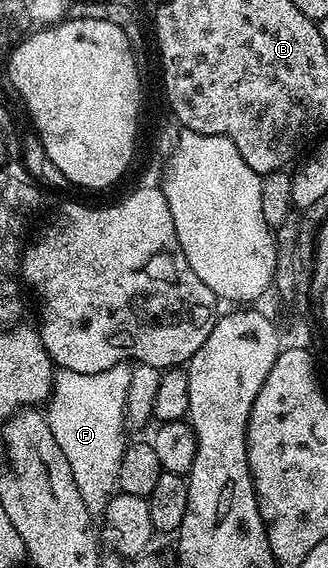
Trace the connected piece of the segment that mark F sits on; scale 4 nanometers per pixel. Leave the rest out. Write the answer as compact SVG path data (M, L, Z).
M130 362L115 363L106 367L101 373L73 373L56 370L55 380L51 382L51 397L45 404L45 414L49 421L49 430L61 445L61 453L65 453L65 461L69 461L69 469L73 469L73 481L77 481L77 490L81 492L81 501L92 513L102 516L107 502L116 494L121 469L121 457L125 446L123 427L127 422L127 398L129 397L129 381L133 370Z

